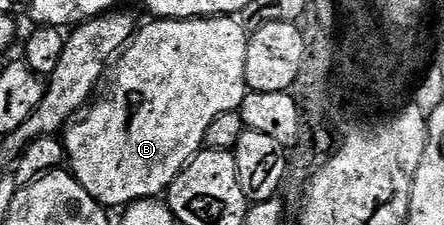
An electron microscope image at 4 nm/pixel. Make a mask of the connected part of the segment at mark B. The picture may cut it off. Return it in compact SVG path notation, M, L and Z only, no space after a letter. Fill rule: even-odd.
M203 16L195 20L157 18L152 22L154 24L149 24L146 28L144 25L129 41L124 51L120 53L119 59L116 61L116 64L118 63L117 69L113 72L113 85L110 86L105 100L99 101L100 99L98 99L84 115L74 119L68 125L67 131L63 136L67 164L74 178L80 182L83 190L87 190L87 194L91 194L91 198L95 198L102 206L108 206L110 209L117 207L120 209L122 206L134 204L136 200L151 200L160 197L162 193L172 186L173 179L192 162L194 156L205 148L207 126L211 126L211 122L214 118L219 118L219 114L238 111L247 91L245 86L245 67L247 66L249 32L240 19L233 16Z

